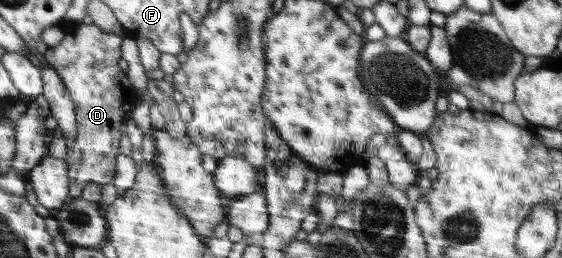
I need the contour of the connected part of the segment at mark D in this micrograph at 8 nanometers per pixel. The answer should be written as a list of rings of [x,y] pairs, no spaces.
[[[79,24],[73,34],[66,34],[64,39],[54,47],[48,47],[43,62],[52,66],[64,82],[67,92],[69,92],[71,101],[74,104],[76,112],[77,138],[74,144],[68,148],[65,158],[70,163],[70,197],[79,198],[82,196],[83,187],[87,183],[109,184],[116,175],[115,156],[117,156],[117,146],[119,146],[119,124],[121,120],[131,112],[133,102],[137,102],[137,92],[125,73],[119,67],[119,60],[122,58],[120,46],[125,35],[116,35],[96,24]]]

